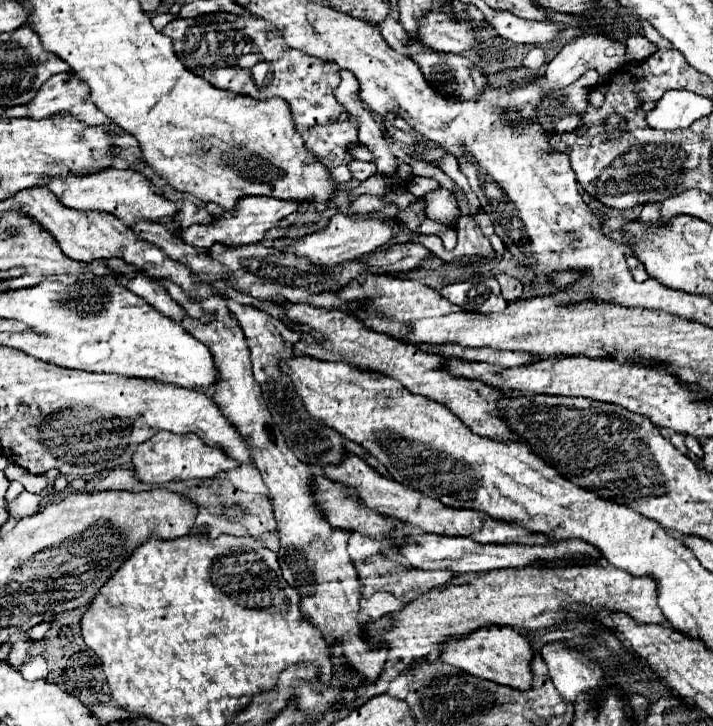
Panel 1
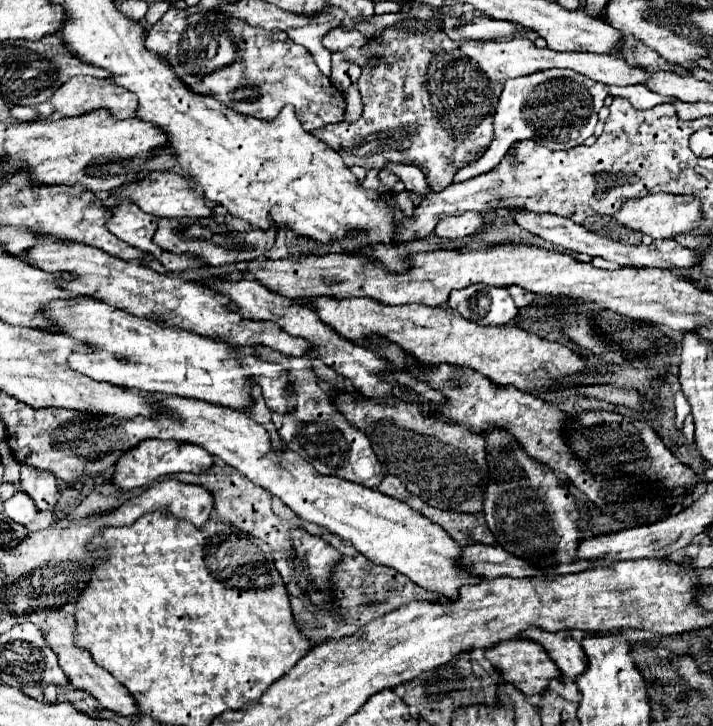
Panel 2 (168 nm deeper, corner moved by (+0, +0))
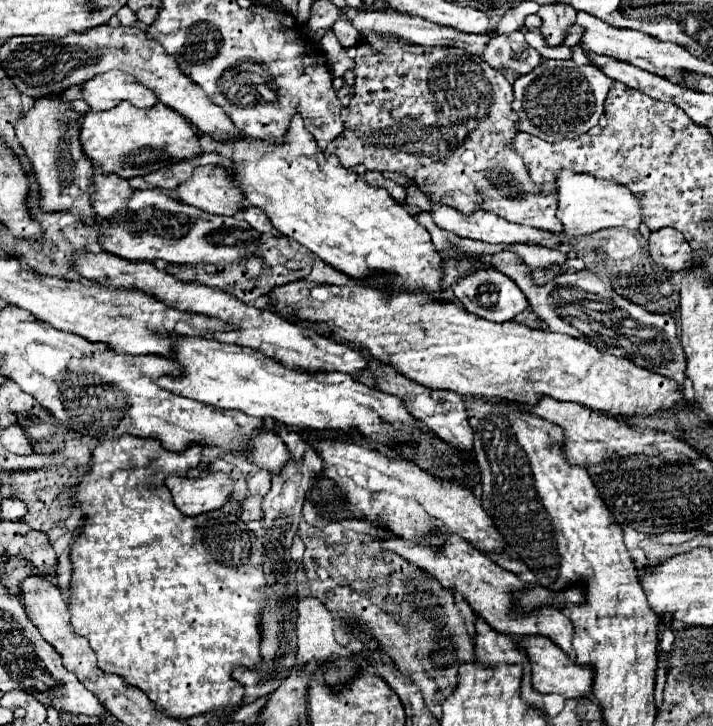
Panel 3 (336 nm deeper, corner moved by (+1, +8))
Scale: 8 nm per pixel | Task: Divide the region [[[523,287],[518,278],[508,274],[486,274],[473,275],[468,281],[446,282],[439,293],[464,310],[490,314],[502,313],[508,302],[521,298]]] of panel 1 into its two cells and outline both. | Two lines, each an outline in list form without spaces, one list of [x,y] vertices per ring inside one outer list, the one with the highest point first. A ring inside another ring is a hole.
[[[490,274],[473,275],[468,281],[446,282],[439,293],[452,304],[470,312],[502,313],[508,304],[502,296],[496,277]]]
[[[500,274],[495,277],[500,285],[502,296],[506,301],[510,302],[521,298],[524,286],[518,278],[514,278],[508,274]]]

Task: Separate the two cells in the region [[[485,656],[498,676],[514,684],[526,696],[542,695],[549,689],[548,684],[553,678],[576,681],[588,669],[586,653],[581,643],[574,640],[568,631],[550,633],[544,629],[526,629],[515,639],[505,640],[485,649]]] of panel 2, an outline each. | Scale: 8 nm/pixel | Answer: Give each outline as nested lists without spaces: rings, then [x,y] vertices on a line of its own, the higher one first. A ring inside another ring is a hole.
[[[531,628],[520,633],[519,638],[533,640],[545,648],[551,661],[558,666],[563,681],[574,680],[586,673],[588,661],[581,643],[568,631],[550,633],[544,629]]]
[[[519,637],[512,640],[505,640],[485,649],[485,656],[497,671],[498,676],[514,684],[514,687],[521,690],[526,696],[542,695],[543,692],[549,689],[548,684],[550,680],[553,678],[561,679],[558,666],[555,666],[555,663],[551,661],[545,648],[537,644],[537,642],[533,642],[533,640]]]

